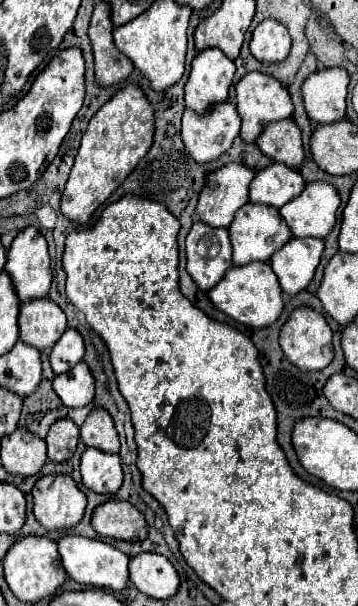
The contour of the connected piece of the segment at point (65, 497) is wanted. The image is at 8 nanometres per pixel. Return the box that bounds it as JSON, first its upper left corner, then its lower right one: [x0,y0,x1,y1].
[33,475,87,529]

